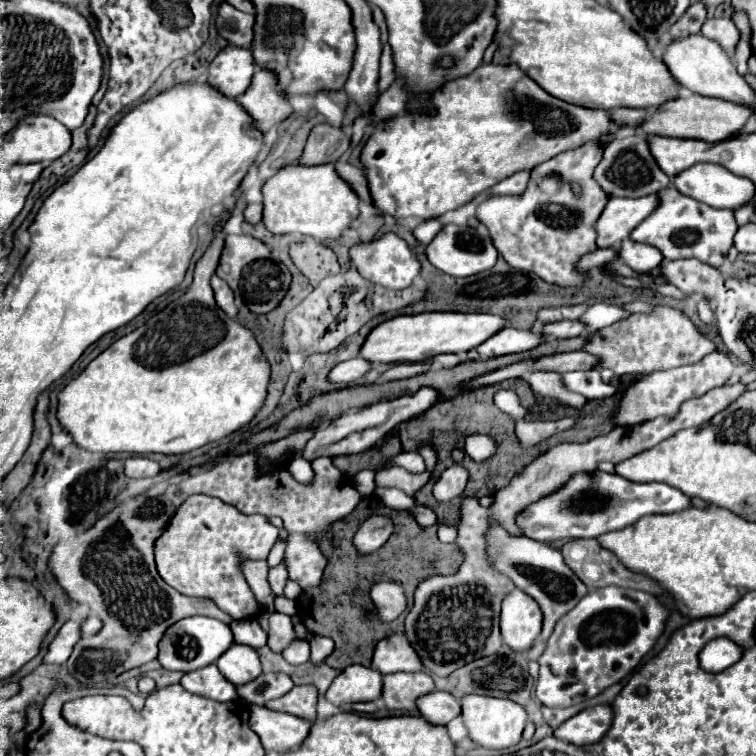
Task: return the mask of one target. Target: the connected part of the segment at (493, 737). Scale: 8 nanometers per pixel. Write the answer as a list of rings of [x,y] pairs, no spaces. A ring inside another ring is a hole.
[[[464,696],[464,700],[460,702],[462,702],[464,724],[470,732],[470,738],[476,744],[484,748],[500,750],[500,748],[510,748],[520,742],[522,730],[528,720],[528,714],[520,704],[506,698],[492,698],[492,696]]]

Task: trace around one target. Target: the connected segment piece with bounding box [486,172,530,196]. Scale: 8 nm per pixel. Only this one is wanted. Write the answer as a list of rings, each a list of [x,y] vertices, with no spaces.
[[[516,172],[516,176],[510,176],[508,180],[502,180],[500,184],[496,184],[496,188],[490,188],[486,192],[486,196],[492,194],[522,194],[526,190],[530,172]]]

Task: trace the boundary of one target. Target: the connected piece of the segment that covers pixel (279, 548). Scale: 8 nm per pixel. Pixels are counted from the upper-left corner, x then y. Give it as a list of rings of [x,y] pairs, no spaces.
[[[278,540],[278,542],[274,544],[274,548],[270,550],[270,554],[268,554],[269,568],[274,568],[276,564],[280,564],[280,562],[282,562],[282,556],[284,556],[284,550],[286,550],[286,544]]]

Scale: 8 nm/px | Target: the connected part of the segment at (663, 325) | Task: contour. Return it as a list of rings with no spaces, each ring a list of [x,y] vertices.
[[[654,306],[650,314],[632,314],[586,338],[588,344],[584,346],[584,350],[594,356],[600,356],[602,358],[600,368],[610,368],[616,376],[622,374],[648,376],[656,370],[694,364],[702,360],[706,354],[718,350],[718,344],[706,332],[696,328],[682,310],[668,306]]]

